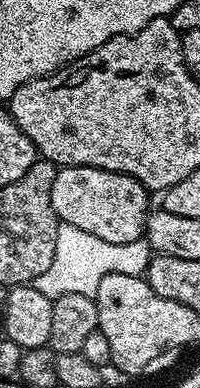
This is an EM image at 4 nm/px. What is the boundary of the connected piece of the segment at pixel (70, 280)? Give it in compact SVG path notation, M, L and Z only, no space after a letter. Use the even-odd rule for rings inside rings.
M61 223L55 237L55 258L51 265L35 277L32 287L39 289L43 297L58 299L67 293L83 293L96 296L99 281L107 277L107 273L127 273L144 276L149 268L151 252L144 238L127 241L123 245L111 245L111 241L103 241L100 237L91 237L91 233L83 233L83 229L75 229L75 225Z

